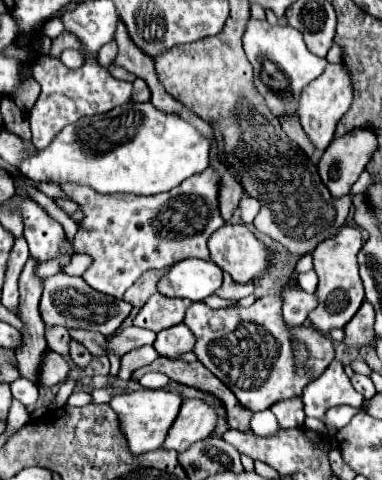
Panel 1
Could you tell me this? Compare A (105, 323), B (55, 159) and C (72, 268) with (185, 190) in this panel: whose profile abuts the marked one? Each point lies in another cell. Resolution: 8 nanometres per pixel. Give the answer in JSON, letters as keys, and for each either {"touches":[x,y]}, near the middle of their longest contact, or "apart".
{"A":{"touches":[99,291]},"B":{"touches":[133,193]},"C":{"touches":[89,258]}}

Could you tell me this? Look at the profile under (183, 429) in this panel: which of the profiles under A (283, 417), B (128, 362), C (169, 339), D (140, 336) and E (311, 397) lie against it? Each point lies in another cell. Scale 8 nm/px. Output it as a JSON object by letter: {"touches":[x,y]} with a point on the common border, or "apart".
{"A":"apart","B":"apart","C":"apart","D":"apart","E":"apart"}

